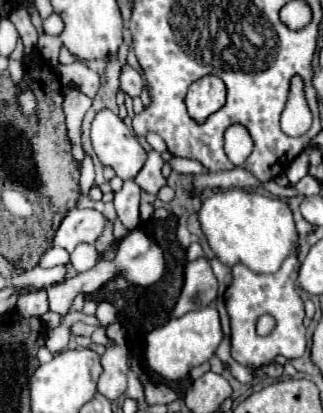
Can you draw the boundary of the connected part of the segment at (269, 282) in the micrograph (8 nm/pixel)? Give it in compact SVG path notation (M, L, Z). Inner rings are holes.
M293 251L283 261L281 269L273 275L257 275L241 263L233 267L233 281L225 289L223 299L225 299L229 319L231 319L231 357L237 363L241 363L245 367L261 367L265 363L271 363L277 355L283 355L287 359L297 359L305 353L307 329L303 325L303 319L305 319L303 301L295 287L297 271L299 271L297 251ZM265 313L273 315L275 329L269 335L259 337L257 319Z

